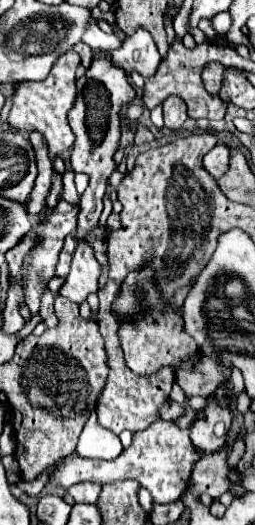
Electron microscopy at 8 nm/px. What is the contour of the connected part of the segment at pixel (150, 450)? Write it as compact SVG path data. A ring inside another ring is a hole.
M156 420L150 424L150 428L136 432L132 436L132 444L124 448L124 452L114 460L88 460L88 458L66 458L54 472L52 480L56 480L62 488L70 488L78 482L114 482L114 480L138 480L140 486L144 486L154 502L168 504L176 502L182 492L188 488L194 464L204 456L204 452L198 452L190 440L190 428L178 428L174 422Z

